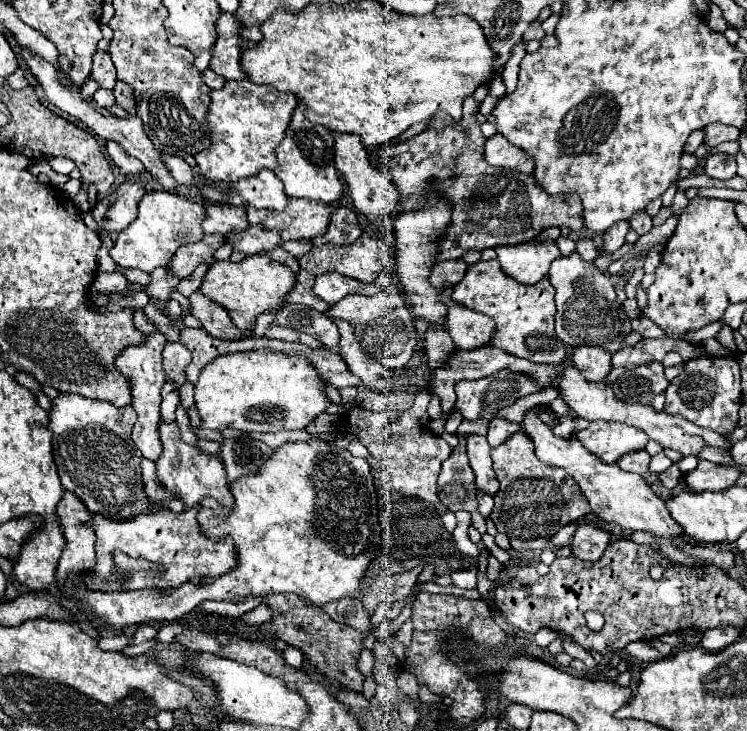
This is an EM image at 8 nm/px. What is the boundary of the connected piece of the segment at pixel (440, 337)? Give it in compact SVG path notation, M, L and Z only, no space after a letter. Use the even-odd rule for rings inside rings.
M428 329L426 333L426 347L428 347L428 365L430 369L438 369L446 365L446 357L456 351L456 345L448 331L442 329Z

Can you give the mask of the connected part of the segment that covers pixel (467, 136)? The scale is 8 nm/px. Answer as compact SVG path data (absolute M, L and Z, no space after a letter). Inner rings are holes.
M474 97L464 101L462 119L455 121L446 113L433 117L424 133L414 139L390 145L380 153L380 163L392 175L396 187L400 189L400 203L396 211L414 209L424 201L428 187L436 187L454 205L450 231L446 239L438 243L438 261L460 259L466 249L484 251L498 245L516 245L536 237L536 231L548 227L568 227L570 231L580 231L582 205L578 197L550 197L532 175L518 173L512 169L498 169L486 163L484 143L486 137L480 131L476 113L480 103Z

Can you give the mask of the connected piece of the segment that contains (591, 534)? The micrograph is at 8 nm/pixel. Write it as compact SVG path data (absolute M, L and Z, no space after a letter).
M578 525L570 549L572 555L584 561L598 561L610 543L610 533L594 525Z

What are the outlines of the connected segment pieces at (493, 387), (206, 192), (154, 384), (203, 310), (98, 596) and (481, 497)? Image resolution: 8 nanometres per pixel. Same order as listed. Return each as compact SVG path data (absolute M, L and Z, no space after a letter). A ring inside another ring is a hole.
M500 371L496 375L490 377L484 377L484 379L478 379L478 381L458 381L456 385L456 403L454 403L454 409L462 413L464 419L482 419L482 421L492 421L494 415L504 409L504 407L510 407L514 405L514 401L518 401L520 397L526 397L530 393L538 391L536 383L522 375L522 373L512 373L512 371Z
M260 169L258 175L246 177L246 181L236 181L234 185L222 185L216 181L202 181L198 195L204 203L216 205L252 205L256 209L274 209L282 211L286 207L286 193L282 181L270 169Z
M152 333L144 345L128 347L116 359L118 371L124 373L126 377L130 377L132 397L134 397L132 407L138 413L138 421L136 421L134 431L132 431L132 441L140 449L140 453L150 461L158 461L158 457L162 455L158 423L160 423L160 401L162 401L160 389L166 381L164 371L162 371L162 347L164 347L164 343L166 343L166 337L162 333Z
M194 291L190 297L190 313L202 323L202 327L218 337L218 339L240 339L242 331L238 327L234 327L234 323L230 321L226 309L222 309L222 305L210 301L208 297L204 297L200 291Z
M310 439L310 441L290 441L290 443L284 443L280 445L278 449L272 451L272 457L266 461L266 465L262 465L262 469L258 469L256 475L246 475L246 477L238 477L232 485L230 485L230 491L234 495L234 509L226 509L222 507L216 499L212 497L204 497L200 501L202 509L198 513L198 521L204 529L204 533L210 537L210 539L220 539L222 535L230 535L236 543L236 549L238 549L238 565L236 569L232 569L230 573L222 575L222 577L206 577L202 579L200 585L194 585L194 583L184 583L180 585L178 589L142 589L142 591L114 591L114 593L102 593L102 591L84 591L84 589L76 589L76 597L82 599L88 609L94 611L96 615L96 621L100 627L116 627L116 629L122 629L124 625L132 625L132 623L144 623L144 621L174 621L174 619L180 619L184 617L186 613L194 611L202 601L206 599L214 599L214 601L238 601L250 593L254 595L270 595L270 593L296 593L300 597L304 597L308 603L314 603L314 605L322 605L322 603L328 603L328 601L336 601L336 599L342 599L342 597L358 597L360 591L362 591L362 577L366 573L366 567L368 563L376 557L380 557L384 553L384 549L388 549L388 541L382 537L382 529L380 529L380 523L378 523L378 497L376 497L376 489L374 489L374 481L372 481L372 475L370 475L370 465L364 461L364 459L358 459L358 457L352 457L350 451L340 451L338 445L334 441L322 441L322 439Z
M478 491L476 497L478 497L478 511L480 511L480 515L482 515L484 519L488 519L488 515L490 515L490 511L492 511L492 507L494 507L492 497L486 495L486 493L482 493L482 491Z

